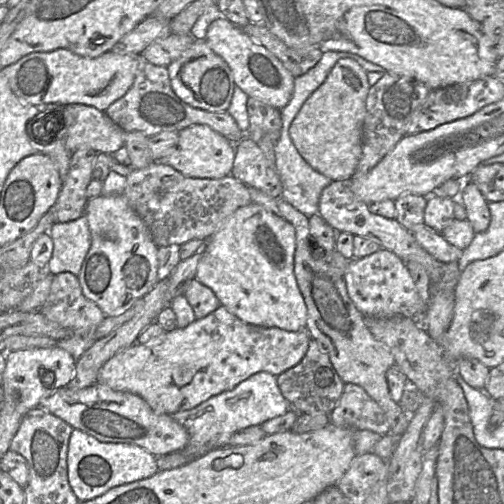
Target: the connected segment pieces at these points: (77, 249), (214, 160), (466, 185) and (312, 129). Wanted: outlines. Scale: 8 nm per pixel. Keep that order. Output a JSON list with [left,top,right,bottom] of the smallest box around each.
[[46,215,91,276],[154,124,235,179],[458,180,491,233],[289,58,370,181]]

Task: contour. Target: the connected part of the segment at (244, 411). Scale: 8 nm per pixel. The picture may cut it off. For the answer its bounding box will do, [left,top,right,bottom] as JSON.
[172,372,290,461]

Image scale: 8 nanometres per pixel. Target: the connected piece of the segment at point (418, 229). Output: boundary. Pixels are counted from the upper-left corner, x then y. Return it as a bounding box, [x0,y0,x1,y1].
[411,224,463,262]

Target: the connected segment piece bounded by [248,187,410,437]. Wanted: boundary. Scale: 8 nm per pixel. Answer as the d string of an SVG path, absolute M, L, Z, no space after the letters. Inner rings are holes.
M248 187L251 203L286 220L295 229L294 276L307 308L306 330L320 344L345 383L362 387L385 413L391 435L400 437L406 430L410 415L390 397L386 380L387 370L395 363L390 351L377 341L366 325L365 316L348 296L343 277L327 262L316 259L309 246L309 217L296 210L281 197L271 197Z

